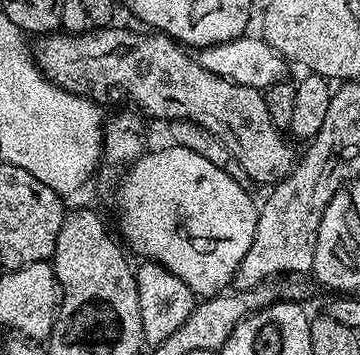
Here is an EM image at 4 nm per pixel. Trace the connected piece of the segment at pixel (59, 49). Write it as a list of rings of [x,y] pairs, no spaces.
[[[103,26],[98,29],[99,32],[94,36],[94,31],[88,30],[80,32],[78,34],[73,32],[65,32],[62,30],[56,30],[50,34],[43,34],[38,37],[39,40],[34,41],[33,55],[35,57],[36,64],[39,65],[39,69],[43,71],[43,76],[52,84],[56,84],[57,87],[65,89],[67,92],[72,92],[78,96],[83,96],[86,100],[94,100],[96,104],[100,106],[107,106],[110,100],[128,100],[131,105],[134,106],[144,117],[152,116],[155,120],[164,120],[164,122],[170,122],[173,120],[187,120],[189,123],[199,124],[205,130],[213,134],[215,138],[219,138],[224,146],[233,153],[239,160],[241,166],[244,167],[245,174],[251,182],[256,184],[267,184],[266,186],[274,185],[276,182],[288,176],[291,172],[293,165],[297,160],[297,152],[287,145],[288,137],[278,128],[273,122],[273,118],[269,118],[269,106],[265,106],[265,98],[263,92],[258,88],[250,88],[249,86],[239,85],[233,83],[233,81],[227,80],[225,77],[219,77],[215,73],[211,73],[209,70],[200,66],[198,59],[184,45],[179,41],[171,39],[169,36],[162,34],[147,34],[151,36],[138,36],[135,32],[130,32],[127,28],[115,28],[116,26]]]

